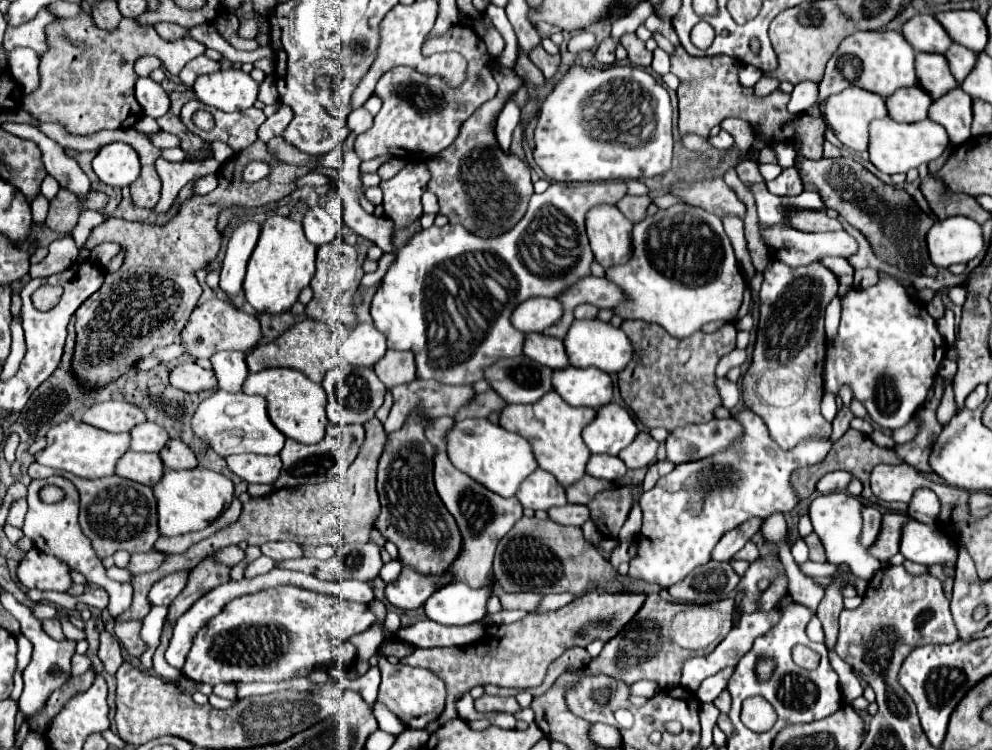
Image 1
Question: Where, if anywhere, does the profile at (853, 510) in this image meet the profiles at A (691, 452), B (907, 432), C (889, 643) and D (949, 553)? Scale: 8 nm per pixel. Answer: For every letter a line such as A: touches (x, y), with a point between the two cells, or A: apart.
A: apart
B: apart
C: touches (875, 574)
D: apart

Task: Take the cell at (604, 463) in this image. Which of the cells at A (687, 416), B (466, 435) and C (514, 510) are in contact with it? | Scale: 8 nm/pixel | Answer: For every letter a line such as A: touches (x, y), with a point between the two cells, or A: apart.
A: apart
B: apart
C: apart

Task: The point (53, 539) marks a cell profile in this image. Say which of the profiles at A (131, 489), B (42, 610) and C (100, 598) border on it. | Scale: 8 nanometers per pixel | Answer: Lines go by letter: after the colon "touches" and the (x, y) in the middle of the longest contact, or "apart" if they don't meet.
A: touches (78, 521)
B: apart
C: touches (106, 592)

